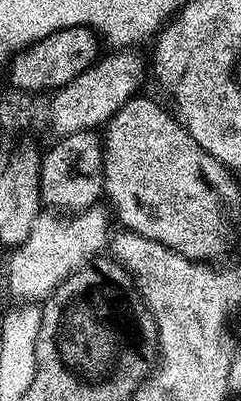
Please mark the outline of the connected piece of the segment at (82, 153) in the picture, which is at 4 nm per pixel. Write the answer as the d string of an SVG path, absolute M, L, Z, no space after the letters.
M96 130L76 131L70 135L62 135L57 144L41 156L41 202L46 208L57 213L76 213L94 206L103 195L103 139Z

